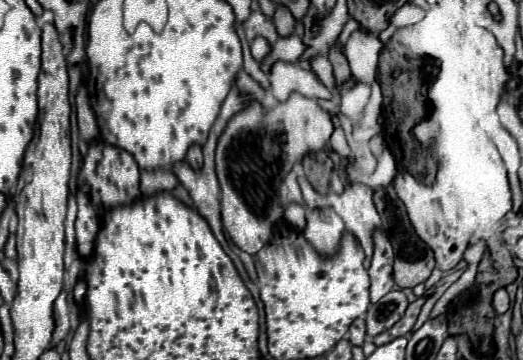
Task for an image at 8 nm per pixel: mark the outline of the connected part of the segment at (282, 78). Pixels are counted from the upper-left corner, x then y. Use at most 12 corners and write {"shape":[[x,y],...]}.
{"shape":[[278,61],[269,75],[278,101],[292,92],[331,99],[315,73]]}

